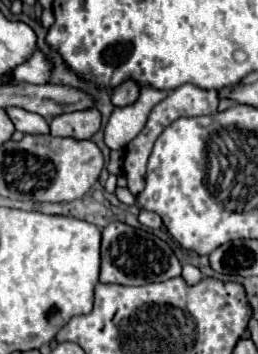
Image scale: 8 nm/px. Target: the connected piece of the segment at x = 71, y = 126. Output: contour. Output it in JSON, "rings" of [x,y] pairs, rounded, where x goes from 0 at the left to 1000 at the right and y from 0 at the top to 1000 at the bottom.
{"rings":[[[376,305],[244,322],[198,339],[198,384],[353,395],[391,362],[391,316]]]}

